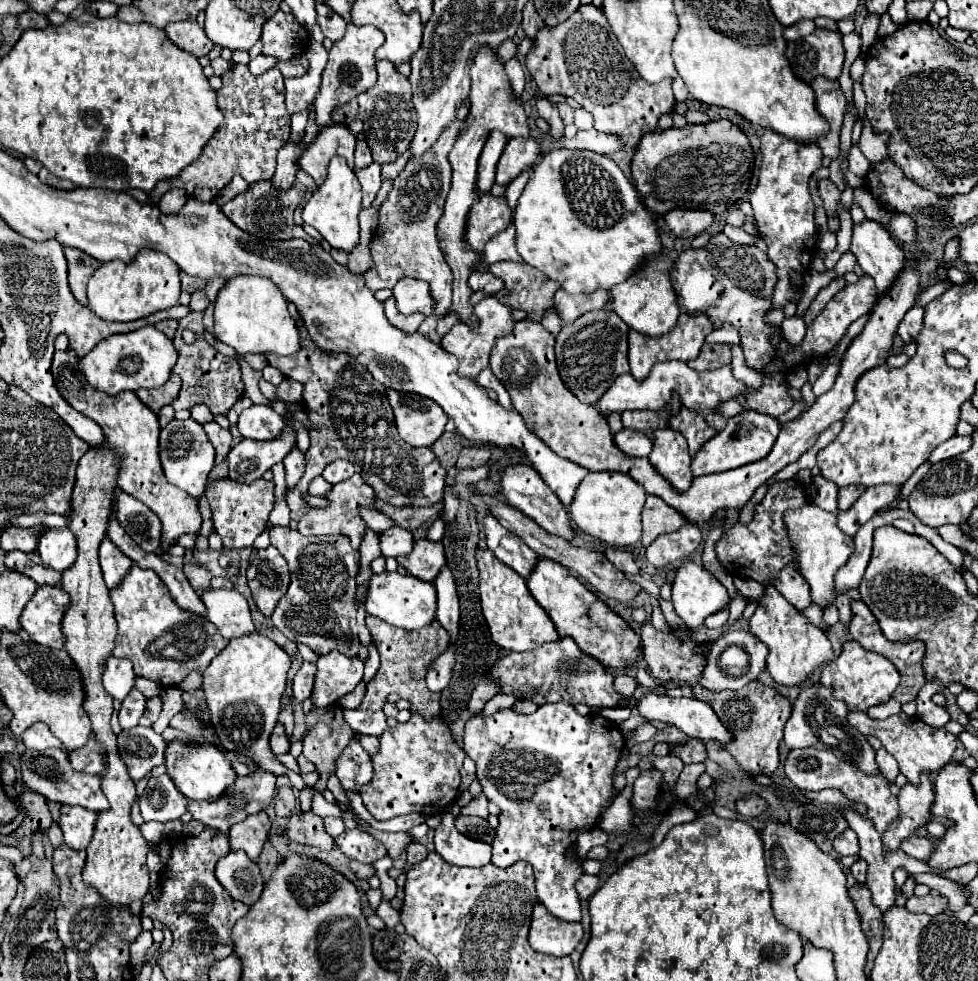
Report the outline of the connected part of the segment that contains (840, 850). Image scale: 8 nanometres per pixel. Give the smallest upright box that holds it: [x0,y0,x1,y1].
[834,829,858,855]

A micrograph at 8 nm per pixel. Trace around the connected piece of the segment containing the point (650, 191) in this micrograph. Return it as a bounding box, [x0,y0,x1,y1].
[630,119,754,215]

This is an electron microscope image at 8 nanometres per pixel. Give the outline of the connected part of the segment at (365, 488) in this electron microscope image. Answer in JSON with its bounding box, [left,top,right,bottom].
[298,473,376,551]

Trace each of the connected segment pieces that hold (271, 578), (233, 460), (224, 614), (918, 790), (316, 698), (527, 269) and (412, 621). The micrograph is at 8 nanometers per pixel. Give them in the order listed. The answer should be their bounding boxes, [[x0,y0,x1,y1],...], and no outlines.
[[248,545,290,615],[230,411,296,483],[200,589,254,639],[882,775,934,851],[312,651,364,707],[490,261,560,321],[364,573,436,629]]

